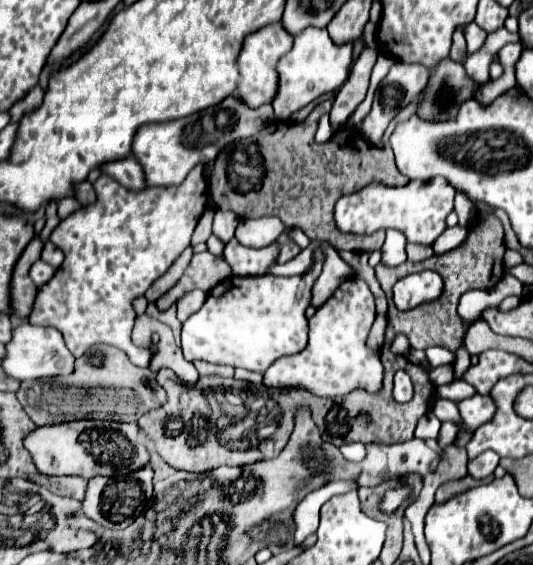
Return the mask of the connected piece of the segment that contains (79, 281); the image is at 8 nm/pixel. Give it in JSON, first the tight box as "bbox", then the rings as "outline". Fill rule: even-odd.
{"bbox":[29,166,207,368],"outline":[[[195,166],[195,170],[191,170],[191,174],[179,186],[159,186],[135,192],[127,190],[115,178],[105,174],[93,186],[97,192],[97,202],[65,218],[51,234],[51,242],[63,250],[65,260],[55,272],[53,280],[39,288],[29,322],[59,330],[75,358],[81,358],[95,344],[107,344],[123,350],[135,366],[149,368],[155,348],[141,348],[131,342],[131,328],[135,322],[133,300],[143,296],[151,284],[171,268],[181,252],[191,246],[193,230],[207,206],[207,182],[203,178],[203,166]]]}

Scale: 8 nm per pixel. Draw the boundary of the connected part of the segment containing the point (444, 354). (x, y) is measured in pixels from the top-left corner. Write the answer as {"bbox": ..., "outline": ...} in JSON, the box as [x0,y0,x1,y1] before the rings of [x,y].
{"bbox":[427,346,457,368],"outline":[[[433,346],[433,348],[427,348],[427,360],[429,364],[435,368],[435,366],[443,366],[443,364],[455,364],[457,356],[455,352],[451,350],[445,350],[445,348],[439,348],[439,346]]]}

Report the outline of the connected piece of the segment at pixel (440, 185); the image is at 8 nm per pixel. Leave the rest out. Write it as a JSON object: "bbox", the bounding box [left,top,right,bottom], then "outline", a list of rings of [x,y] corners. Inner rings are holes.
{"bbox":[335,178,455,246],"outline":[[[433,178],[429,182],[409,182],[399,188],[387,188],[383,184],[371,184],[355,194],[343,196],[335,204],[335,224],[345,234],[373,234],[377,230],[399,230],[405,234],[407,242],[433,246],[433,242],[447,228],[445,220],[453,212],[455,190],[443,182],[443,178]]]}

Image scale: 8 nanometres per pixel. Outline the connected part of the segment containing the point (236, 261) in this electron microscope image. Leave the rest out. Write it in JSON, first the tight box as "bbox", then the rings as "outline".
{"bbox":[223,238,279,276],"outline":[[[233,238],[231,242],[225,244],[223,256],[227,264],[231,264],[235,276],[263,276],[273,264],[277,264],[279,244],[271,244],[267,248],[255,250],[255,248],[241,246]]]}

